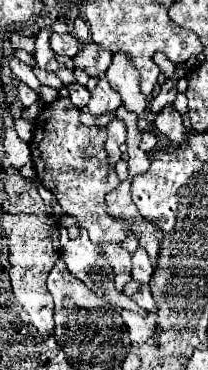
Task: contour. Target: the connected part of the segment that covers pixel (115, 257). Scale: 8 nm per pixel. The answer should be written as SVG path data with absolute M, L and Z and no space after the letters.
M105 243L103 251L115 273L115 287L123 291L125 285L131 281L131 255L117 243Z

